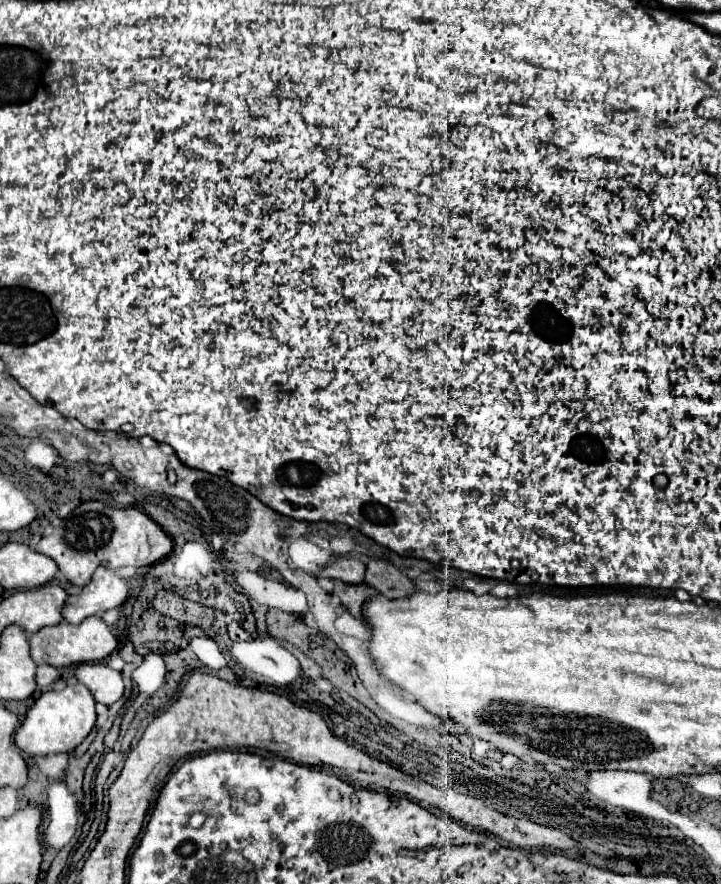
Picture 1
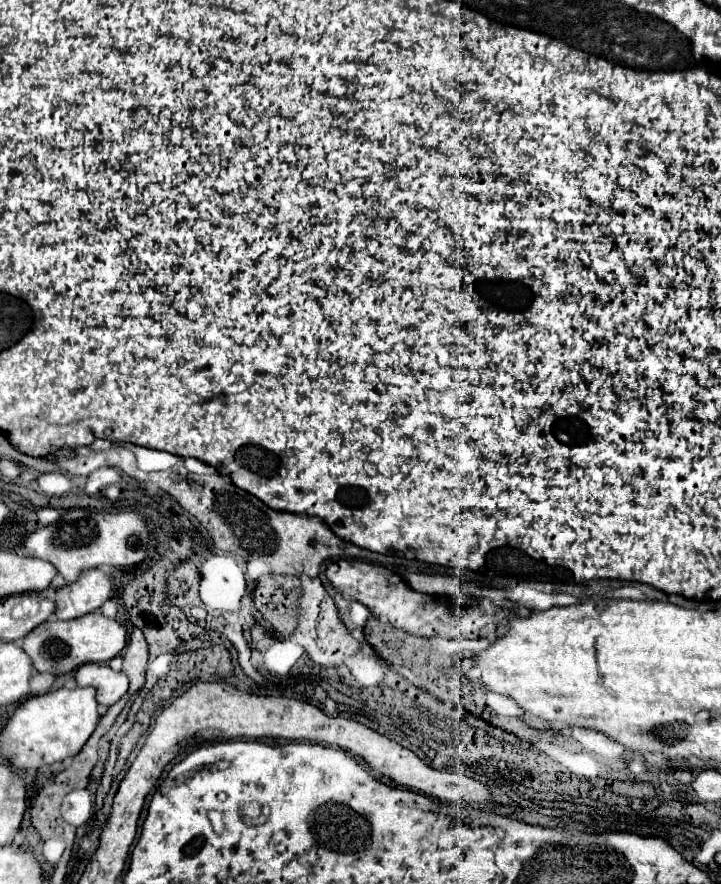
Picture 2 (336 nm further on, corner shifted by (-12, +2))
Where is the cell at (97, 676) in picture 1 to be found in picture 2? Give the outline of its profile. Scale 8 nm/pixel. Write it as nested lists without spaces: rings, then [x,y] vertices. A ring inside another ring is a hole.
[[[86,663],[76,671],[78,687],[94,687],[96,701],[110,707],[128,691],[128,677],[112,671],[108,665]]]

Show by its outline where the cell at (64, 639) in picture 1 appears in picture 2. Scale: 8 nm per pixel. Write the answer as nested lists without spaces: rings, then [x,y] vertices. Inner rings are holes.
[[[100,611],[70,621],[48,619],[22,639],[22,649],[32,659],[34,669],[52,675],[66,675],[84,663],[106,663],[114,659],[124,649],[124,645],[126,645],[124,627],[118,621],[104,617]]]

